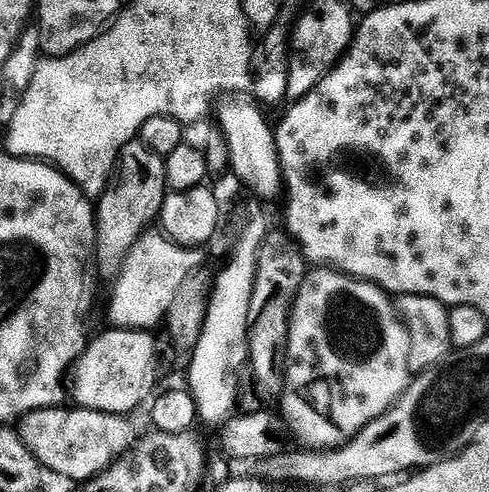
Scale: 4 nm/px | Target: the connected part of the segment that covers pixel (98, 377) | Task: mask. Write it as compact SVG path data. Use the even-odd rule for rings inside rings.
M108 328L98 338L87 343L86 351L75 361L70 378L70 396L73 403L80 408L114 415L131 415L131 411L144 403L154 388L154 379L158 376L158 348L149 331L141 329Z

